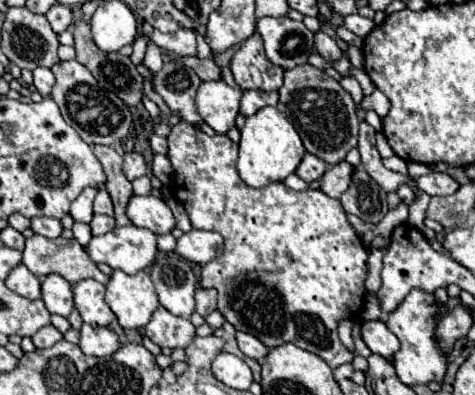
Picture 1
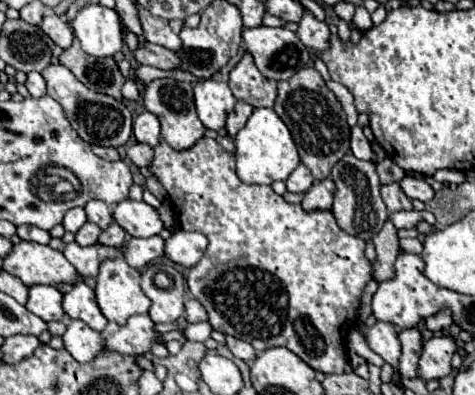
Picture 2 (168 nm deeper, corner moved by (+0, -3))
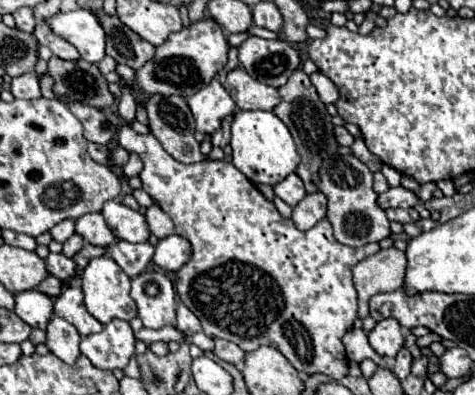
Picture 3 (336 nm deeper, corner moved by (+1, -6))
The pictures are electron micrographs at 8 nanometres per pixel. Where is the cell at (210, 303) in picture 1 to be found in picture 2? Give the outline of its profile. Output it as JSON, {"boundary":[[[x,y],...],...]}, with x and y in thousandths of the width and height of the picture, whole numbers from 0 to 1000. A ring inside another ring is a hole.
{"boundary":[[[400,749],[392,754],[392,770],[387,770],[387,800],[392,800],[392,810],[396,810],[400,820],[438,810],[438,795],[429,790],[429,775],[425,775],[413,754],[400,754]]]}

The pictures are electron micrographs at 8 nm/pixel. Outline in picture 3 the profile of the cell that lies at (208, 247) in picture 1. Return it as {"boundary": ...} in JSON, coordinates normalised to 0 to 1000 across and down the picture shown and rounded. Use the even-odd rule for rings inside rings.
{"boundary":[[[356,595],[326,625],[322,661],[347,686],[377,686],[402,656],[402,615],[381,595]]]}

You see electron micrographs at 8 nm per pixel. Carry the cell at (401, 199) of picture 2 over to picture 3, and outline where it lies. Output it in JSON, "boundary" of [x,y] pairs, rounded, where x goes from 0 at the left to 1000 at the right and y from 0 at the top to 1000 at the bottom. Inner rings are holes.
{"boundary":[[[815,529],[815,549],[823,559],[840,559],[840,565],[865,565],[882,554],[882,539],[874,529]]]}

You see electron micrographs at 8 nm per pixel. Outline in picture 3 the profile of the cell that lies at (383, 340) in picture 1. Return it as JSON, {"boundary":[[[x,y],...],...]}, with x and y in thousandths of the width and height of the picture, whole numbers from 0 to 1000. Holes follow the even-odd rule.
{"boundary":[[[806,808],[789,823],[789,833],[777,843],[777,873],[802,899],[802,904],[832,904],[840,884],[848,878],[848,833],[832,808]]]}

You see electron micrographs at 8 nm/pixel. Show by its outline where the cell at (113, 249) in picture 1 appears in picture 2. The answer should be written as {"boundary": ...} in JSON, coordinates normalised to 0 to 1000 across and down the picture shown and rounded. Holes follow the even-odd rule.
{"boundary":[[[152,613],[152,618],[139,618],[131,643],[139,648],[139,658],[160,678],[160,689],[173,704],[189,704],[189,699],[202,699],[211,658],[244,653],[253,638],[257,633],[248,633],[248,628],[211,628],[211,618],[168,628],[160,613]]]}

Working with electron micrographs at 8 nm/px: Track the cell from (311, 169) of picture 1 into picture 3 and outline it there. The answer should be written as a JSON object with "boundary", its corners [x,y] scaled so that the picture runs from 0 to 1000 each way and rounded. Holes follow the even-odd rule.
{"boundary":[[[613,438],[613,443],[604,443],[592,463],[583,463],[579,473],[579,494],[583,499],[592,499],[604,519],[613,519],[613,524],[621,524],[642,494],[646,494],[646,484],[642,484],[642,473],[638,473],[638,458],[629,453],[629,443],[621,443],[621,438]]]}

